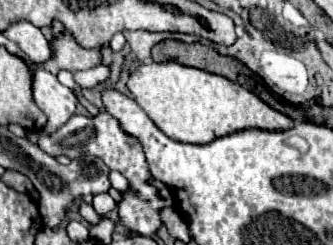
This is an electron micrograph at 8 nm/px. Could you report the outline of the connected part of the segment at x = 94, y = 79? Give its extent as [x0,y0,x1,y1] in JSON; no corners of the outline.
[74,65,110,89]

